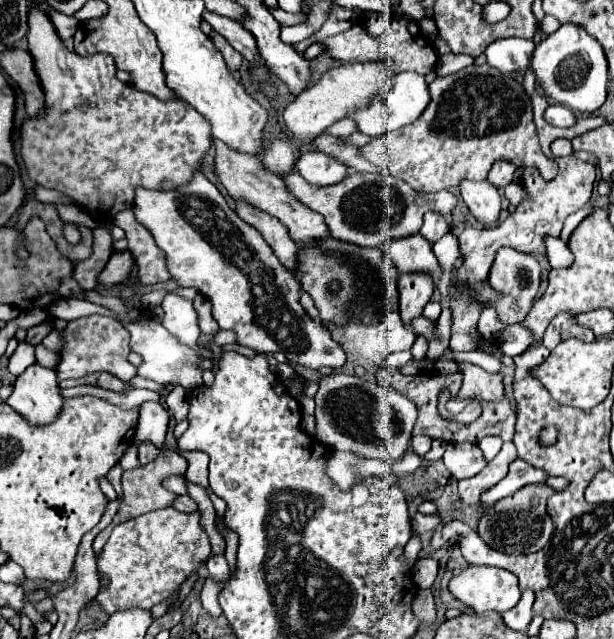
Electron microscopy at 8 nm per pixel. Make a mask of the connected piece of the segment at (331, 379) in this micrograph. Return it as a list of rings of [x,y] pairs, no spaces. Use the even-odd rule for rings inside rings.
[[[331,373],[319,381],[319,391],[315,395],[315,439],[329,449],[395,461],[409,449],[415,419],[415,405],[389,387],[343,373]]]

